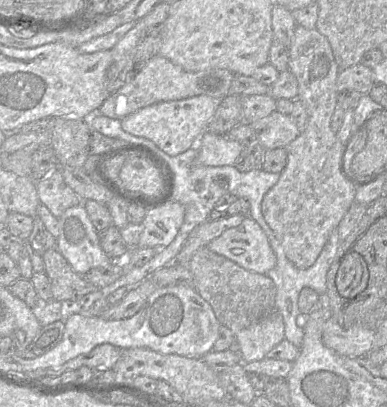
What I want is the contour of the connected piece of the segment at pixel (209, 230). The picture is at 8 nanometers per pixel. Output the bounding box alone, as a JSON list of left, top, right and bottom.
[174,214,248,266]

